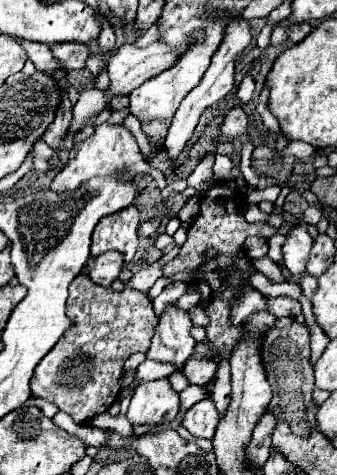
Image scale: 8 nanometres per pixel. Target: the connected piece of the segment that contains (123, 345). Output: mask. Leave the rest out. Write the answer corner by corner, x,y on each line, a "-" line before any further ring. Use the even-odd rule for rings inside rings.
84,272
70,284
66,314
72,320
72,328
68,328
56,342
56,348
40,360
30,388
34,396
54,402
62,412
70,414
74,422
82,424
106,412
116,402
124,362
134,352
146,352
150,348
158,320
146,294
129,288
121,292
111,287
100,288
88,280

